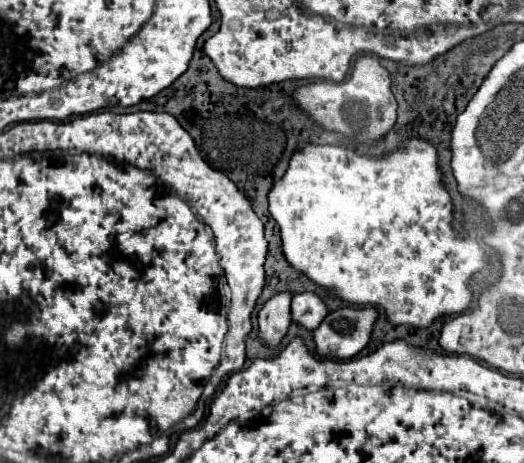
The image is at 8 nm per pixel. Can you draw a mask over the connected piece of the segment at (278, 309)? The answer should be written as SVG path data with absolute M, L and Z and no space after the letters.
M291 292L271 296L259 310L259 340L275 348L291 324Z

